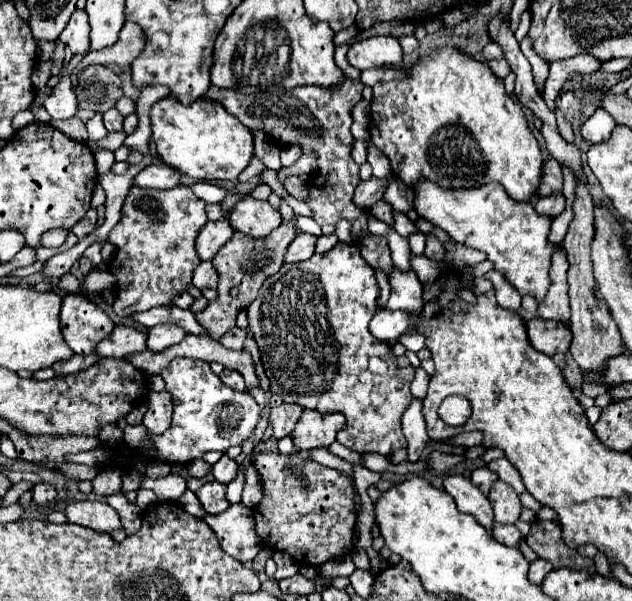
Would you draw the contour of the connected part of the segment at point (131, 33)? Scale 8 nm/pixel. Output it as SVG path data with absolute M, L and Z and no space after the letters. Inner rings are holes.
M127 21L123 25L115 45L111 45L109 49L103 49L103 51L85 53L81 59L81 65L87 67L87 65L109 65L109 63L113 63L113 65L127 69L131 65L131 61L143 51L143 47L145 47L143 29L137 23Z

